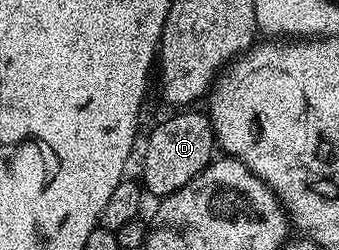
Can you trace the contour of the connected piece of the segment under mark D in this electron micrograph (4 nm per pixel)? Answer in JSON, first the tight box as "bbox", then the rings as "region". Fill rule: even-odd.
{"bbox":[142,108,217,200],"region":[[[183,108],[172,114],[175,114],[172,118],[167,118],[152,128],[151,135],[147,138],[147,151],[143,154],[142,185],[148,195],[156,194],[156,199],[159,200],[185,188],[189,180],[196,178],[213,161],[211,149],[214,151],[217,146],[210,117],[206,113],[198,114],[195,108]]]}

